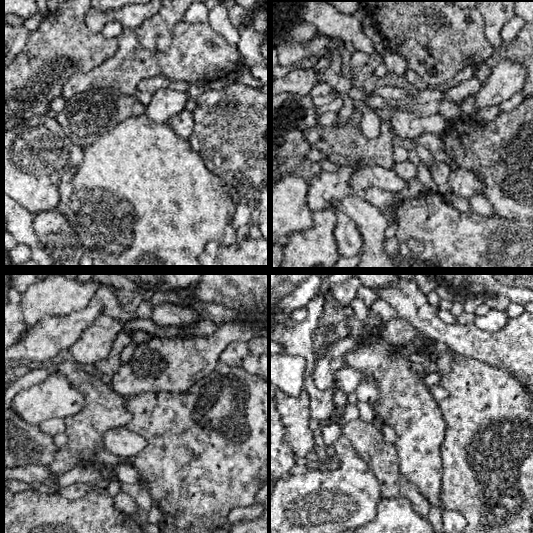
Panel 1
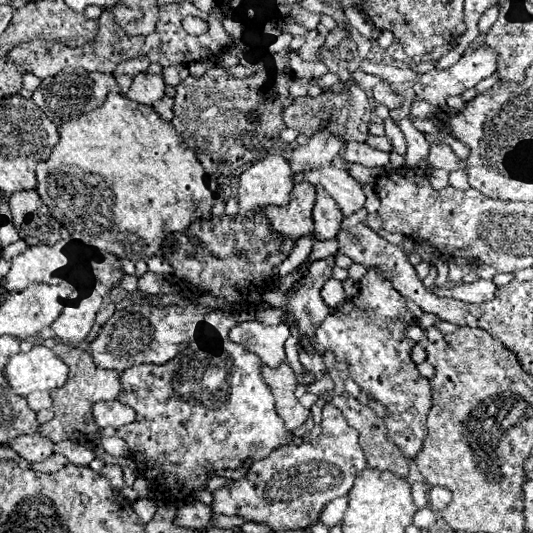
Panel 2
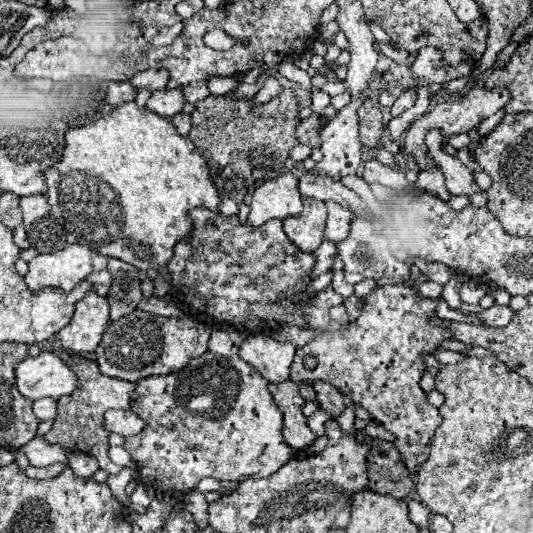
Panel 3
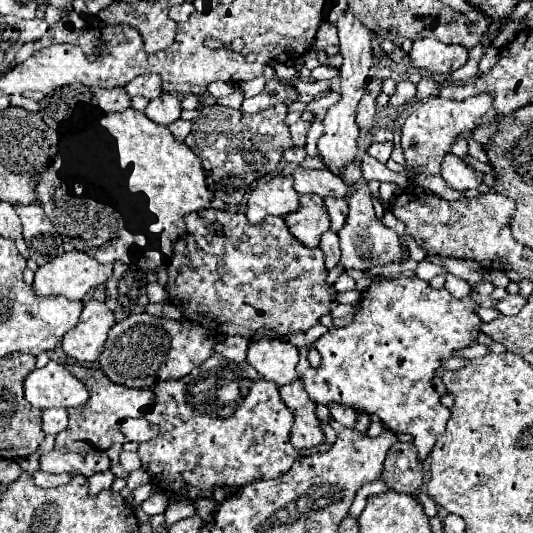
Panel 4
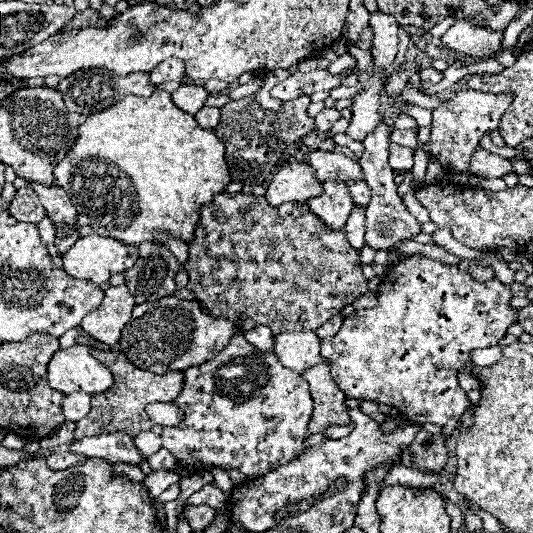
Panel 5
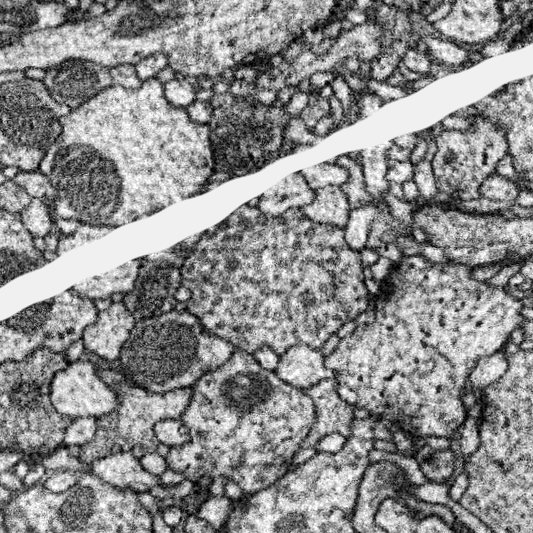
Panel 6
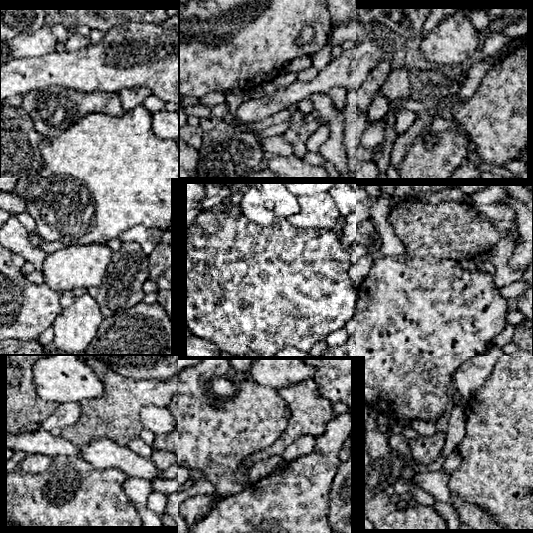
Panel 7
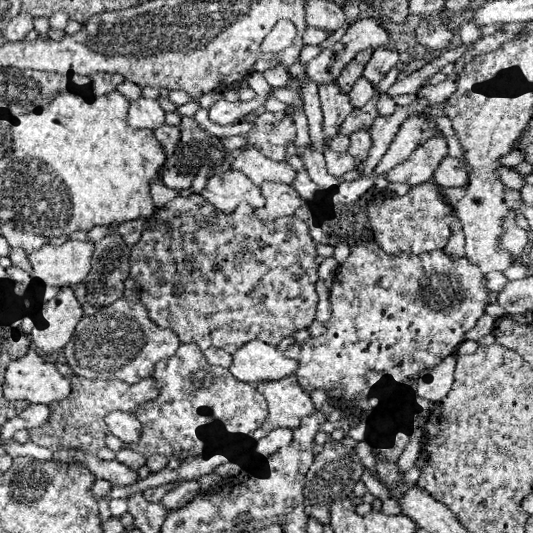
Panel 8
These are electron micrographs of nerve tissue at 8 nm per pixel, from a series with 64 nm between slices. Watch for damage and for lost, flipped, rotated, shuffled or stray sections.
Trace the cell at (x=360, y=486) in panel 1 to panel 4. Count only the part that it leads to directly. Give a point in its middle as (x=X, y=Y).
(x=303, y=510)

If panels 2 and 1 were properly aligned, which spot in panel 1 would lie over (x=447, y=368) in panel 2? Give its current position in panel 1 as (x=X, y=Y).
(x=464, y=397)

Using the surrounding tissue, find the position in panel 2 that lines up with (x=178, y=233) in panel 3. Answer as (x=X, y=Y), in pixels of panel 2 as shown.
(x=165, y=220)

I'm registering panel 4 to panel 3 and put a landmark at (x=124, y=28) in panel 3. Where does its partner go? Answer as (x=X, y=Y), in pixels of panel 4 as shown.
(x=117, y=36)

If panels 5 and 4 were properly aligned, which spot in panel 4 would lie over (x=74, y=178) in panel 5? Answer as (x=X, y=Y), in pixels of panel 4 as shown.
(x=49, y=194)

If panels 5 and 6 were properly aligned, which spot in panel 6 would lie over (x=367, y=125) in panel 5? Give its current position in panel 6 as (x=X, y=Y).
(x=355, y=116)

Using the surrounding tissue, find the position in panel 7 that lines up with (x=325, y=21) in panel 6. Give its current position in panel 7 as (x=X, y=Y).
(x=315, y=48)

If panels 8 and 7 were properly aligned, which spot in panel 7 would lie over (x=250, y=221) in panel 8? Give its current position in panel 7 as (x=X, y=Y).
(x=286, y=228)

